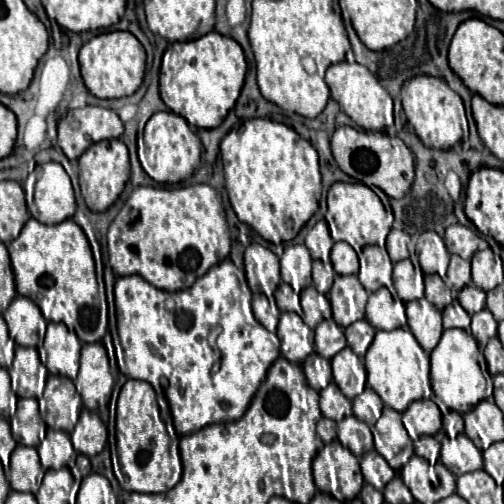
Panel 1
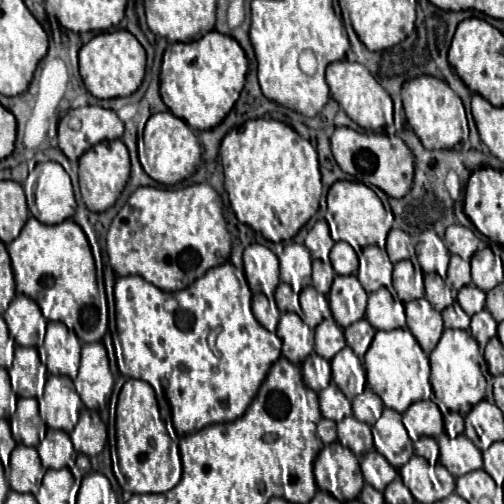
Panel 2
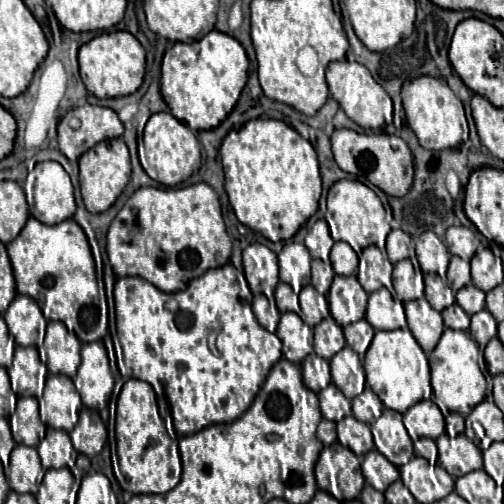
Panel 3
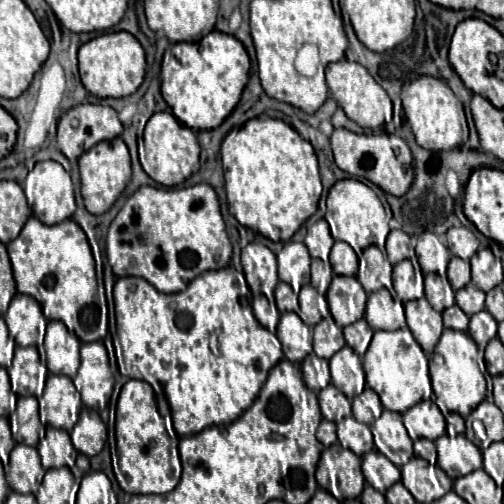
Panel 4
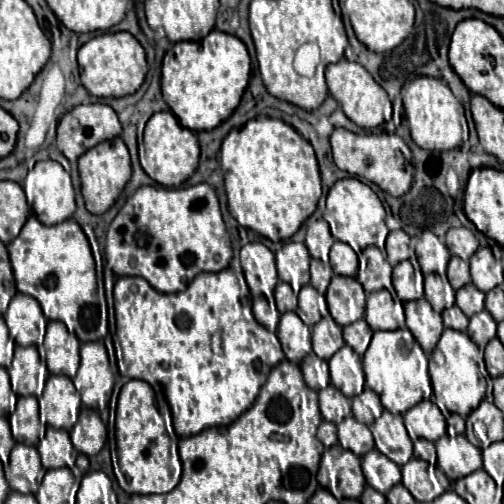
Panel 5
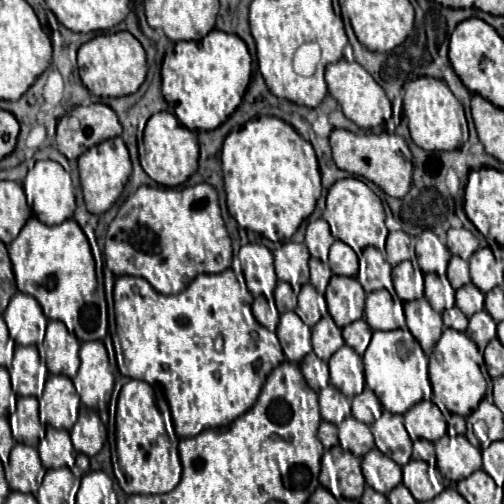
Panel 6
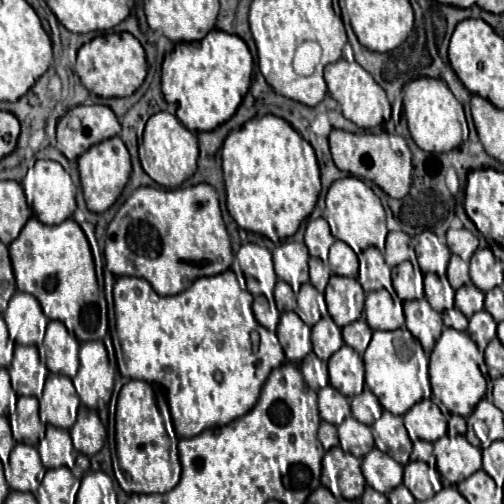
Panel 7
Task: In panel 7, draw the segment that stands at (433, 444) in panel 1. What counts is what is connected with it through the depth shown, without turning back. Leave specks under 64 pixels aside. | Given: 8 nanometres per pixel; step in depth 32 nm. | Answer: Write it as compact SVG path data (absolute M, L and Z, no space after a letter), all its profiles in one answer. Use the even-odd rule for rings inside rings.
M418 440L414 442L414 450L410 460L422 460L422 462L430 462L432 460L432 444L426 440Z

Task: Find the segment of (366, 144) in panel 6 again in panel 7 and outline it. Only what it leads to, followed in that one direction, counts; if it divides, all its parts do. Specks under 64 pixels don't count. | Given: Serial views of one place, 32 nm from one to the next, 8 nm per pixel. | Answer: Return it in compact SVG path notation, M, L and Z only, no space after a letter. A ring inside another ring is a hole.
M332 130L330 132L330 152L334 164L350 172L356 178L364 178L380 186L392 198L404 198L412 184L412 154L402 136L388 132L346 132Z

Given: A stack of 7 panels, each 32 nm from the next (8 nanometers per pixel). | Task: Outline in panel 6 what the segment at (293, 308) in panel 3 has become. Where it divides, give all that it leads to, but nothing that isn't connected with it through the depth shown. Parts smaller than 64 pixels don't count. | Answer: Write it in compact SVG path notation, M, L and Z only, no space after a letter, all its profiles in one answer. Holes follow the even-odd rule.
M278 282L276 290L274 290L274 298L276 298L276 306L278 306L280 314L288 312L288 310L296 310L297 295L289 284Z

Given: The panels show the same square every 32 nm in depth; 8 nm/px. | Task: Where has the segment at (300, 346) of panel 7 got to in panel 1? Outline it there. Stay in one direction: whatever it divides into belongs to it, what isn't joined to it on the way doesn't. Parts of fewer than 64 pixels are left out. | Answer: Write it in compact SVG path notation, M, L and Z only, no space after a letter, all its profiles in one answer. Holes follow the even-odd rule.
M284 312L278 322L280 352L294 364L302 364L314 350L314 330L304 324L296 312Z

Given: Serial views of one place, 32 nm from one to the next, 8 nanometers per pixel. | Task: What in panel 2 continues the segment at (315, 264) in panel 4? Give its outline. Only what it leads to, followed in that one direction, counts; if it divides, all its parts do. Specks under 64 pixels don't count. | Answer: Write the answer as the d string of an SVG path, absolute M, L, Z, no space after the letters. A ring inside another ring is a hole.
M322 260L312 262L312 286L320 294L326 294L332 286L332 280L328 280L328 266Z

